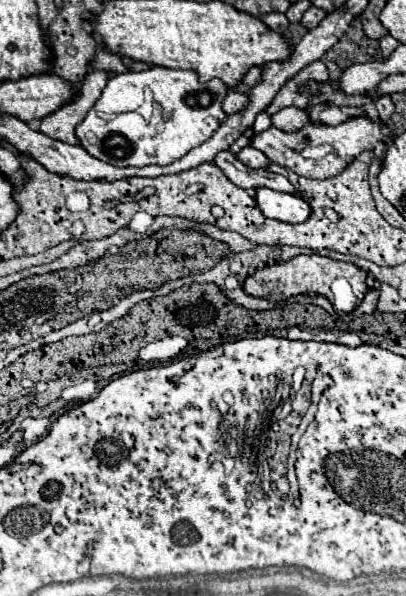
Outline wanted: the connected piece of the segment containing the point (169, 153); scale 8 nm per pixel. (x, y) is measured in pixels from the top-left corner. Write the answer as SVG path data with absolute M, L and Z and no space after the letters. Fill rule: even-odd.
M151 65L145 71L127 71L109 79L105 89L125 89L125 79L143 79L143 103L135 111L125 113L101 113L95 109L77 125L77 137L87 153L111 163L115 167L145 167L145 165L169 165L191 149L205 143L221 125L225 117L221 101L229 87L219 79L201 83L199 75L191 69L169 69ZM93 133L97 139L89 145L87 137Z

